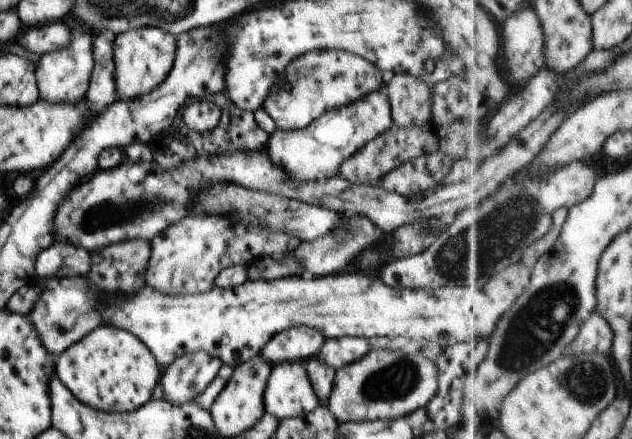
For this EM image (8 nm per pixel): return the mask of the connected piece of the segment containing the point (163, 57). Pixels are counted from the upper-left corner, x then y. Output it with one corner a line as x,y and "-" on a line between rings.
156,27
129,29
116,35
113,45
115,62
115,93
119,101
131,101
141,95
151,93
159,87
173,69
176,56
176,37

